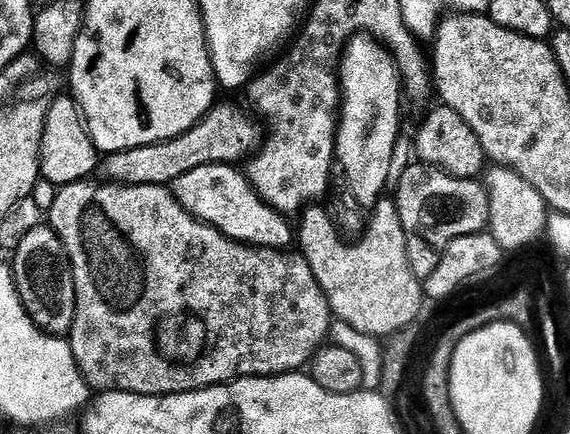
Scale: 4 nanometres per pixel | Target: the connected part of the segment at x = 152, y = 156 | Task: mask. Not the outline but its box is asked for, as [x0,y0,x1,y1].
[99,104,254,187]

